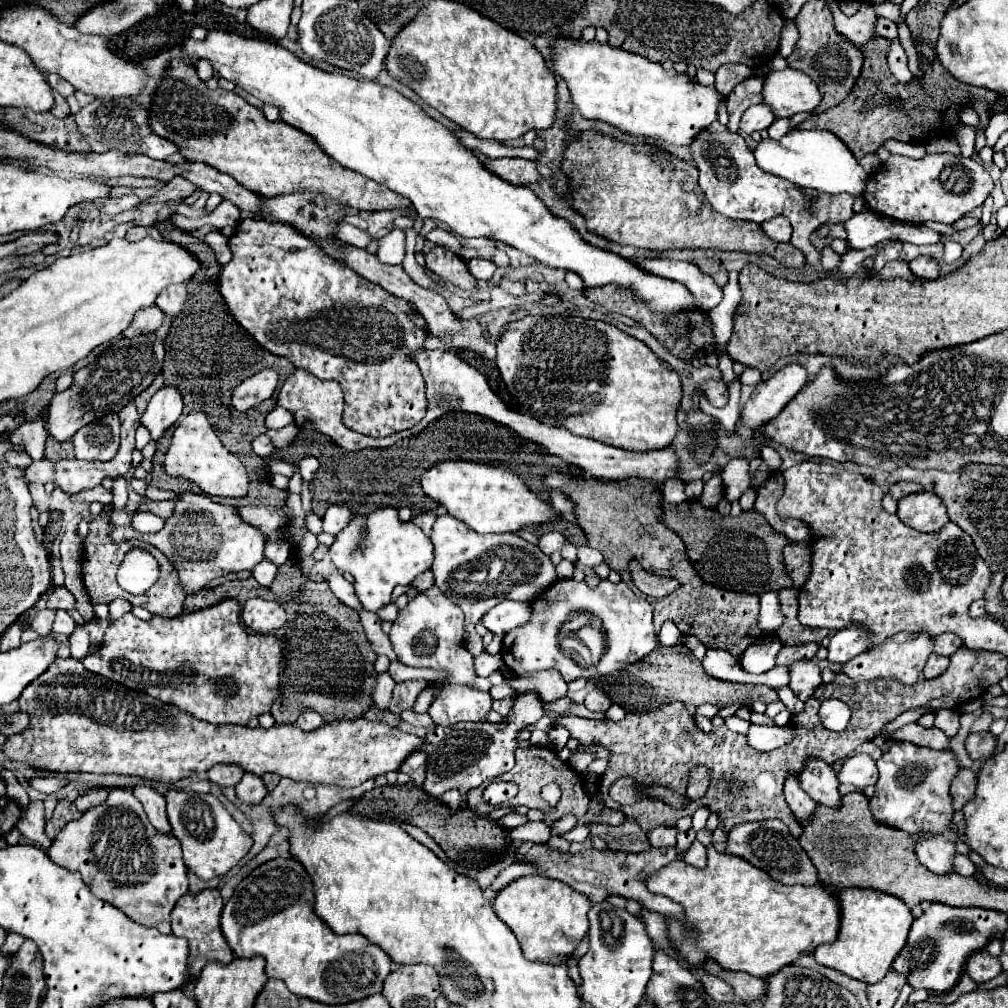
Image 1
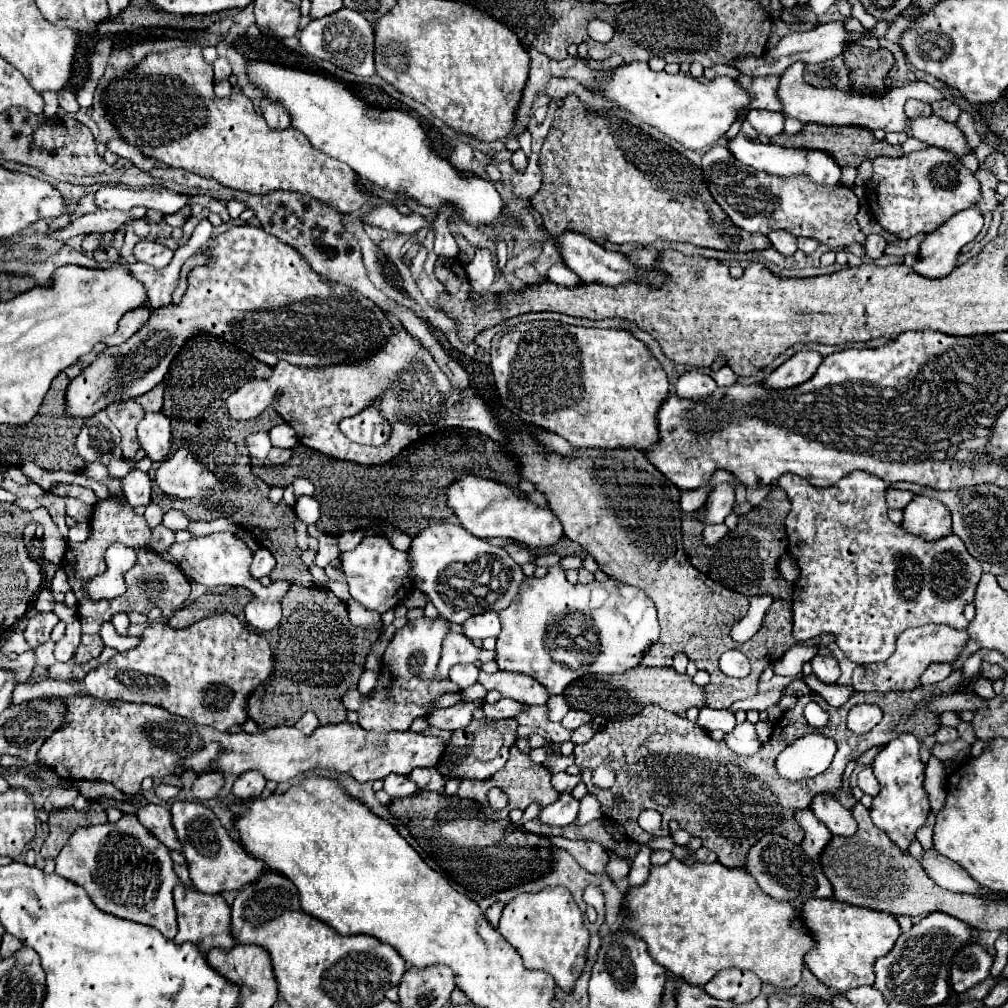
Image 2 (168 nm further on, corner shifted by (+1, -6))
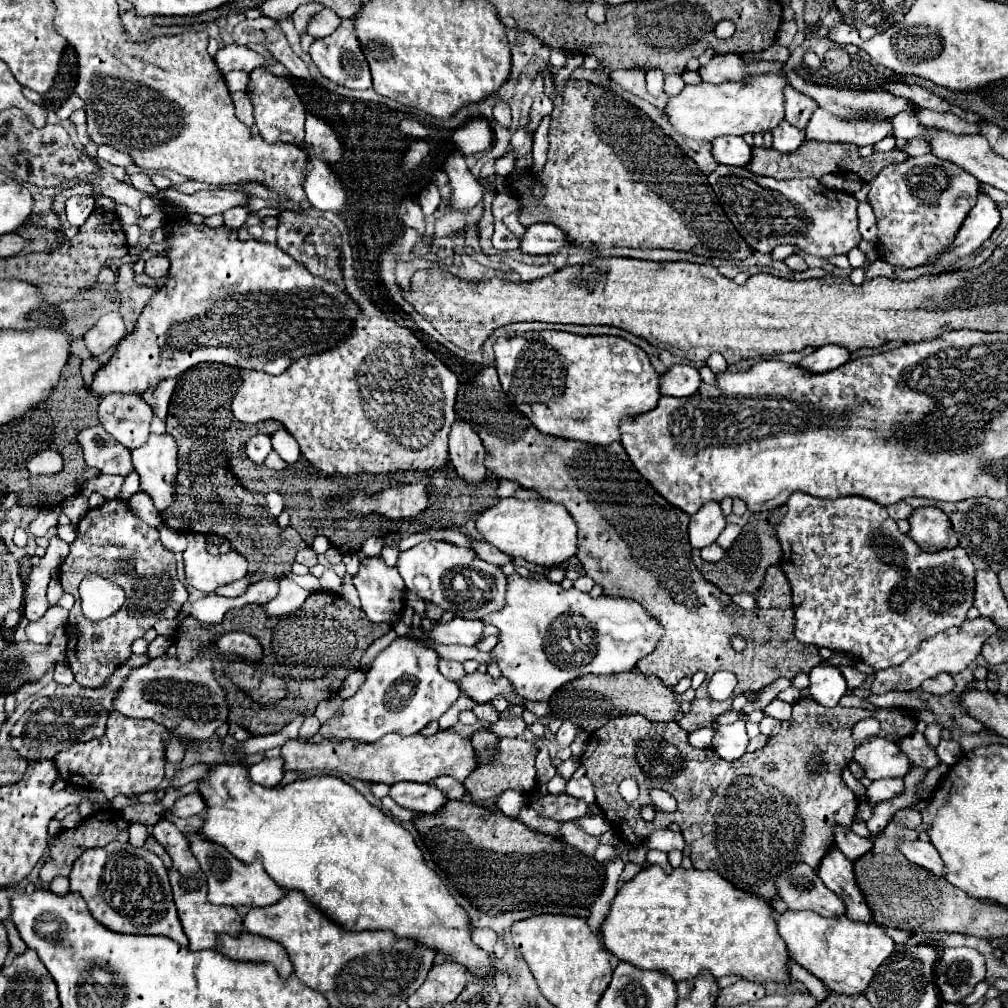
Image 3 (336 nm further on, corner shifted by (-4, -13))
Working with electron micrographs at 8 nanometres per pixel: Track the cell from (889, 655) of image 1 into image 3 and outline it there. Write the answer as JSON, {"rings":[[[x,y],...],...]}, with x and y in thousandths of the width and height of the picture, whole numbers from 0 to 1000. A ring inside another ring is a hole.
{"rings":[[[970,612],[966,616],[956,616],[952,622],[944,622],[944,624],[938,624],[938,626],[935,626],[935,628],[923,632],[923,634],[917,634],[913,638],[911,646],[905,648],[895,660],[869,666],[867,676],[863,680],[863,686],[867,689],[881,688],[881,686],[905,686],[905,684],[913,682],[917,674],[927,672],[931,668],[948,670],[948,668],[956,666],[972,650],[972,644],[976,640],[976,636],[986,628],[988,628],[988,620],[982,614]]]}

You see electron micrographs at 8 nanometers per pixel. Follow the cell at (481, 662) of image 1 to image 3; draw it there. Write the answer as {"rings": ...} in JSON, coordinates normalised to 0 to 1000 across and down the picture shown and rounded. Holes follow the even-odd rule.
{"rings":[[[437,654],[437,668],[440,668],[442,674],[450,676],[450,678],[456,678],[460,672],[462,672],[462,666],[458,662],[458,658],[454,656],[442,656],[442,654]]]}

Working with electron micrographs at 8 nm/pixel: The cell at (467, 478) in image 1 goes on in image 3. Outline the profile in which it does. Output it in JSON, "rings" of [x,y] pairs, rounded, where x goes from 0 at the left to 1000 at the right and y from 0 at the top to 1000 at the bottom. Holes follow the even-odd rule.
{"rings":[[[512,493],[496,495],[492,501],[482,503],[472,513],[472,525],[480,537],[494,543],[506,553],[518,553],[526,559],[548,563],[571,549],[571,519],[560,501],[542,495],[516,497]]]}

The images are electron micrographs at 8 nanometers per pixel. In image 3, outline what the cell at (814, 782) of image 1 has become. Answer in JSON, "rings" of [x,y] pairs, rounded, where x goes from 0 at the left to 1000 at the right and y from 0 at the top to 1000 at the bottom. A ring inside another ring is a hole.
{"rings":[[[837,818],[827,820],[827,836],[843,854],[857,848],[857,844],[865,842],[865,834],[861,830],[853,830],[843,820]]]}

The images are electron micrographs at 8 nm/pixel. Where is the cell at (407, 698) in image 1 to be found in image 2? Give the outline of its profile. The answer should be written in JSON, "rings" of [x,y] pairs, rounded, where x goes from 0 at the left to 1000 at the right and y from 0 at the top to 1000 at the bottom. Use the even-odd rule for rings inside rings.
{"rings":[[[445,627],[439,635],[439,649],[436,657],[436,667],[439,671],[445,669],[447,661],[457,657],[485,657],[489,655],[489,647],[481,643],[473,643],[467,635],[457,631],[455,627]]]}

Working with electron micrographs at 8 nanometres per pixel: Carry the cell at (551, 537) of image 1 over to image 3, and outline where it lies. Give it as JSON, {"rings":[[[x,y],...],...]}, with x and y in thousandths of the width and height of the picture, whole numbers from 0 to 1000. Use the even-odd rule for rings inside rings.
{"rings":[[[472,537],[470,539],[470,547],[472,551],[476,551],[476,555],[484,557],[484,559],[492,559],[492,561],[502,561],[502,559],[508,559],[510,555],[498,547],[494,547],[492,543],[488,543],[486,539],[480,539],[480,537]]]}

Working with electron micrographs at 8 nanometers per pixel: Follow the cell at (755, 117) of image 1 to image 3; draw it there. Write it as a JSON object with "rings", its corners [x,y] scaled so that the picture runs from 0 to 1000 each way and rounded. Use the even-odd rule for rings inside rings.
{"rings":[[[776,120],[770,128],[766,128],[766,136],[768,136],[768,146],[770,148],[788,150],[798,140],[798,130],[792,128],[792,126],[782,124],[780,120]]]}

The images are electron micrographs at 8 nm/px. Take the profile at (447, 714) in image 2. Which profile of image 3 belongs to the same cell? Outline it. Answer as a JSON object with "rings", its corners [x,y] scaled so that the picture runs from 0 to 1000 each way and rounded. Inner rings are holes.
{"rings":[[[393,632],[363,666],[363,676],[355,688],[341,695],[335,711],[317,721],[325,733],[375,735],[385,727],[413,729],[427,715],[435,715],[454,693],[452,678],[440,674],[435,666],[435,650],[429,642],[409,632]]]}

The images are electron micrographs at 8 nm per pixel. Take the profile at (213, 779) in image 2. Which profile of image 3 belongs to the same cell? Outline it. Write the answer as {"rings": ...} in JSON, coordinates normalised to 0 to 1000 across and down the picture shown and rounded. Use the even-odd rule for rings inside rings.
{"rings":[[[188,787],[188,789],[183,789],[179,791],[173,801],[171,801],[171,807],[177,809],[177,811],[190,811],[190,809],[196,809],[198,805],[204,803],[204,797],[202,797],[202,791],[196,789],[196,787]]]}

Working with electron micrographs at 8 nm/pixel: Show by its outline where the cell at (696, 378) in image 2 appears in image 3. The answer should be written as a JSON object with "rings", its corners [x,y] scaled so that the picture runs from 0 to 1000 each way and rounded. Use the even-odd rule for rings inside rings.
{"rings":[[[669,362],[655,378],[657,378],[655,382],[657,392],[665,394],[685,394],[696,382],[696,374],[692,366],[688,366],[687,362]]]}

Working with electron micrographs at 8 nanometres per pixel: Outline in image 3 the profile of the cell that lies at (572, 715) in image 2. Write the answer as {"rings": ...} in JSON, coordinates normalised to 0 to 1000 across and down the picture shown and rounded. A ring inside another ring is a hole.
{"rings":[[[560,715],[558,721],[556,721],[554,727],[552,727],[554,739],[556,739],[556,741],[563,741],[563,739],[569,735],[571,729],[573,729],[573,719],[569,719],[567,715]]]}

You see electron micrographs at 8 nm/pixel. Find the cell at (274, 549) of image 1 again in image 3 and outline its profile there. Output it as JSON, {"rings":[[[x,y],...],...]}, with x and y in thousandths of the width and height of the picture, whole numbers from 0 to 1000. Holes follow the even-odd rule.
{"rings":[[[242,572],[242,574],[238,574],[238,576],[232,576],[232,578],[228,578],[228,580],[218,582],[214,588],[216,588],[216,590],[222,590],[222,592],[238,592],[238,590],[242,590],[242,588],[246,586],[248,580],[250,580],[250,578],[248,578],[248,572]]]}

